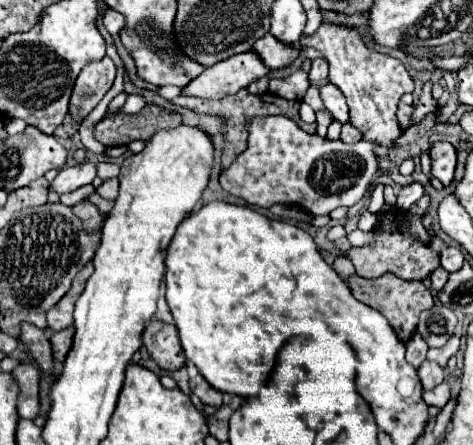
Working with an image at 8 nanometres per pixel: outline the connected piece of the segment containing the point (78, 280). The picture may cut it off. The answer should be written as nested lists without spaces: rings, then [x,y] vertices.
[[[87,263],[77,273],[77,277],[71,283],[71,289],[63,295],[63,299],[55,307],[51,307],[51,311],[47,313],[47,323],[49,323],[51,331],[61,331],[61,329],[65,329],[65,327],[69,327],[73,323],[73,303],[79,297],[79,293],[83,291],[85,281],[89,279],[91,273],[93,273],[93,265]]]

